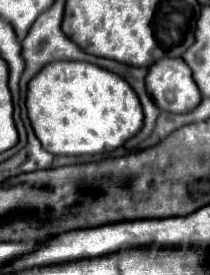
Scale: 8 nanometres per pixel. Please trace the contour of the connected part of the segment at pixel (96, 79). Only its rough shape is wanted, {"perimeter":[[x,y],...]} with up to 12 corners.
{"perimeter":[[51,62],[27,116],[51,154],[109,152],[143,126],[133,88]]}

